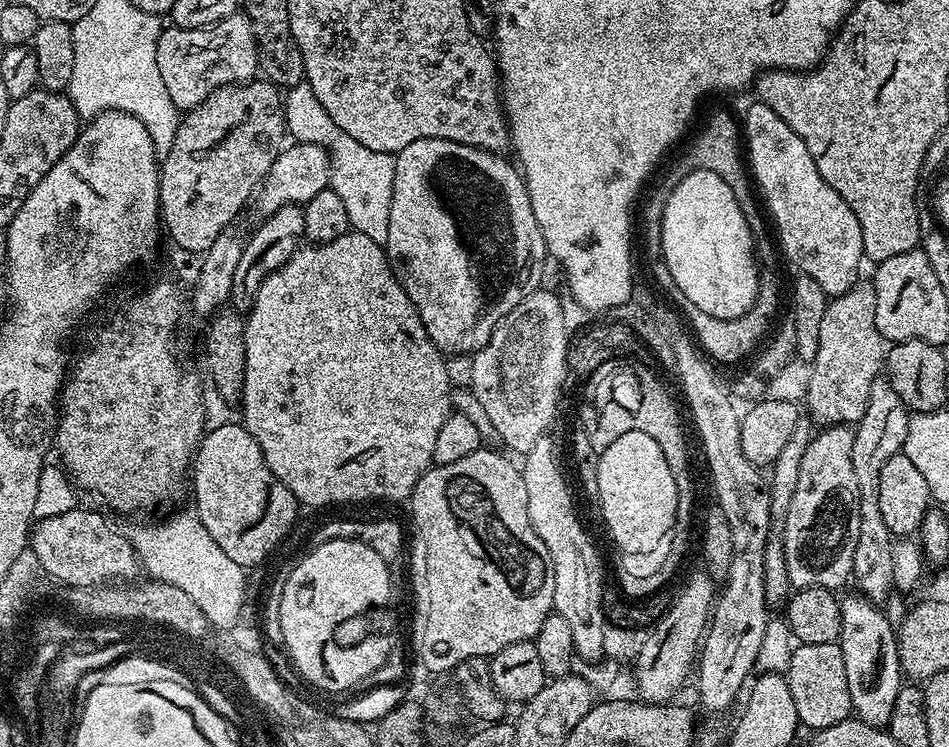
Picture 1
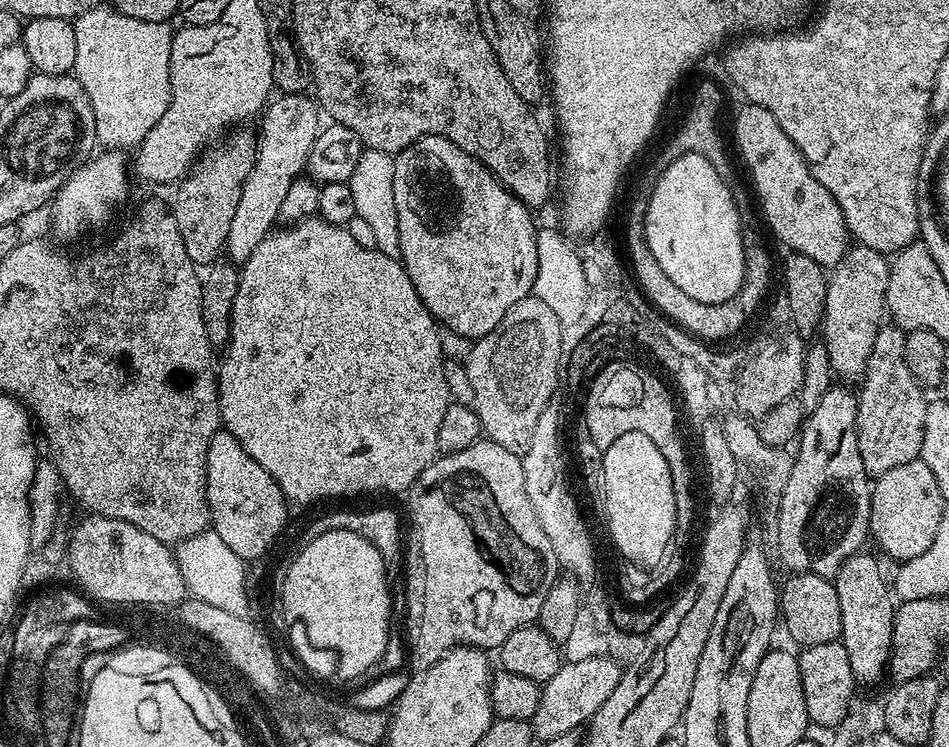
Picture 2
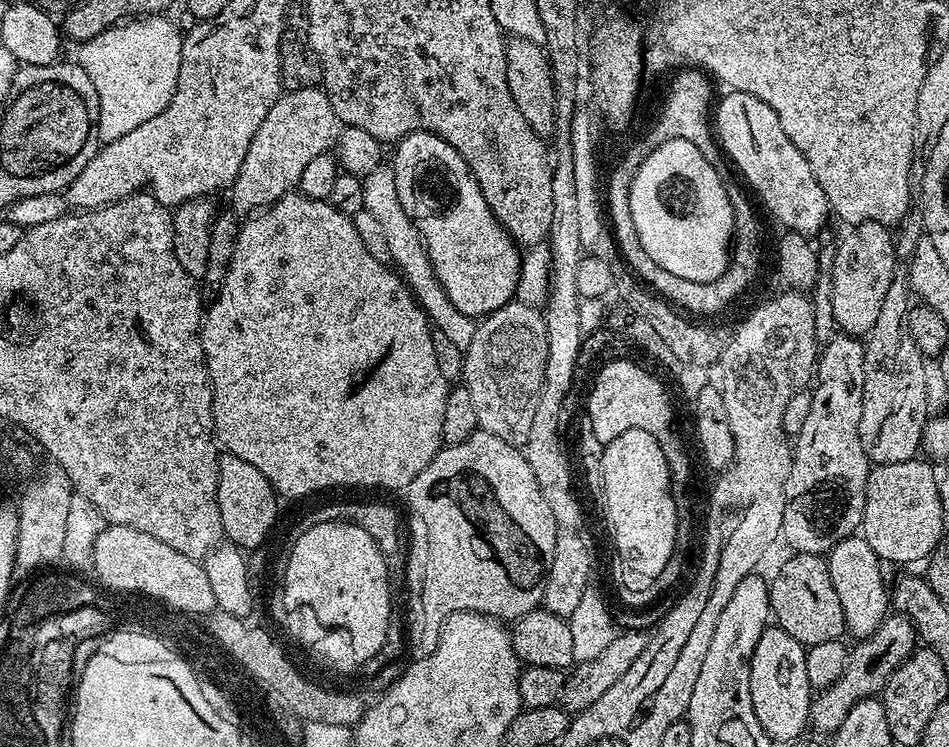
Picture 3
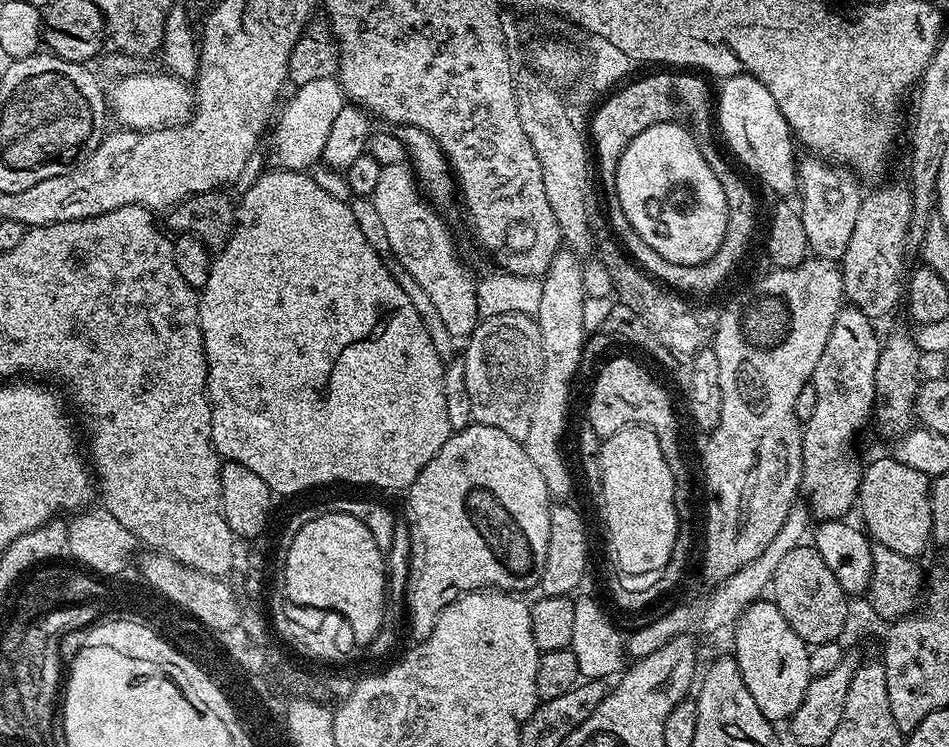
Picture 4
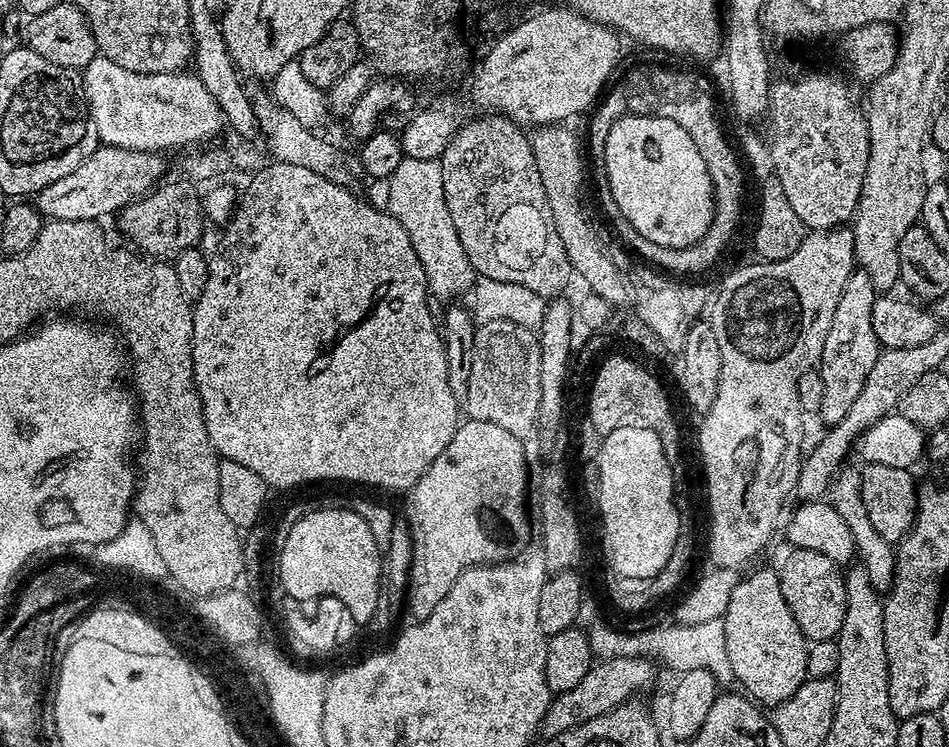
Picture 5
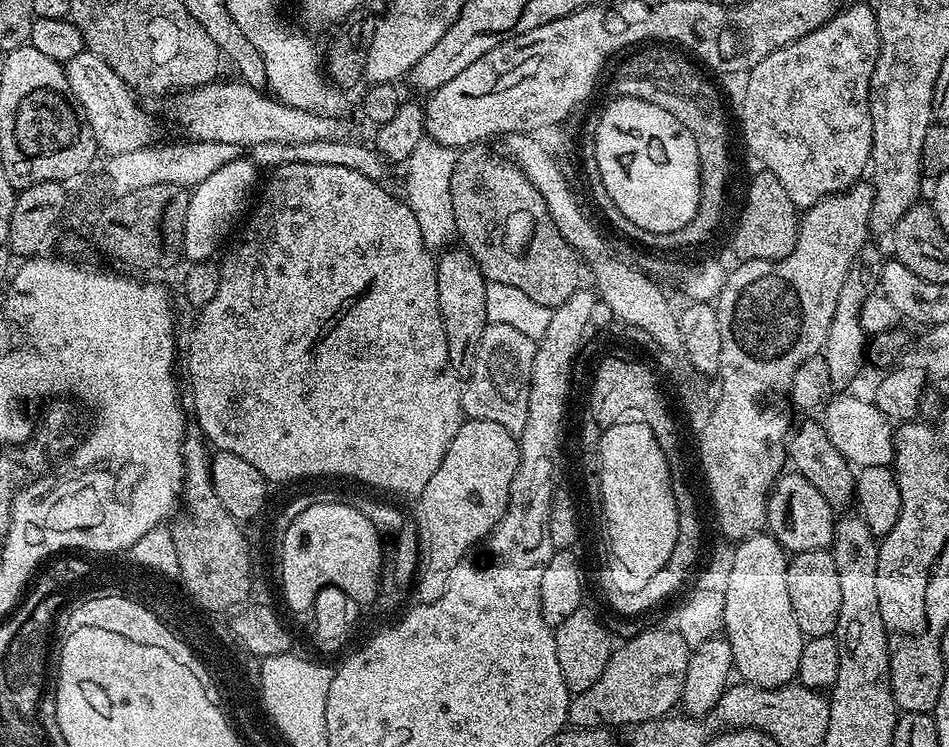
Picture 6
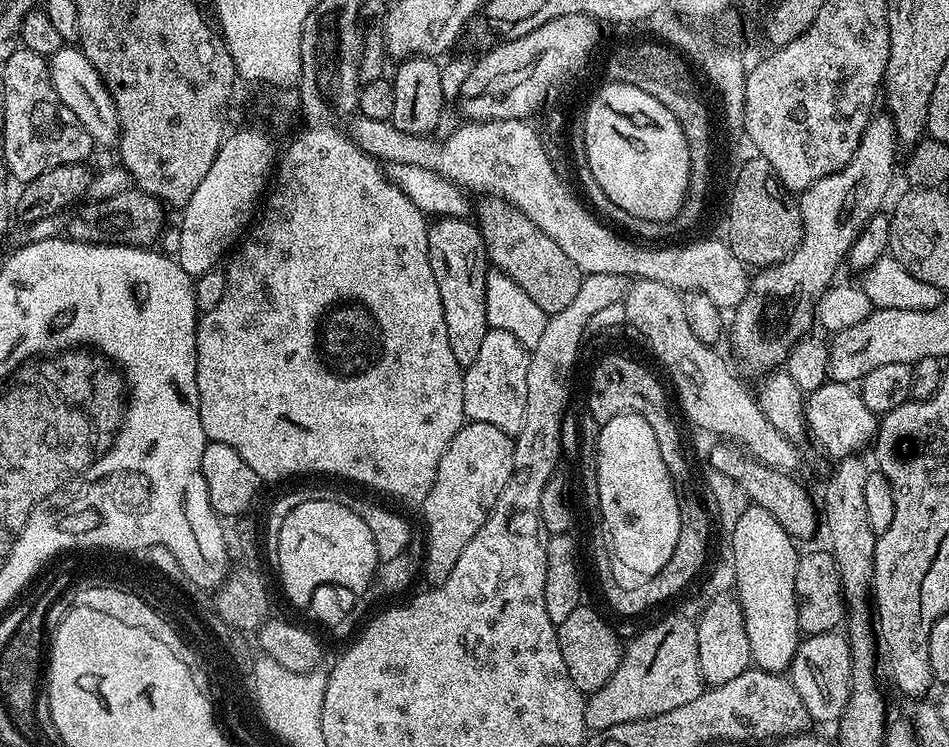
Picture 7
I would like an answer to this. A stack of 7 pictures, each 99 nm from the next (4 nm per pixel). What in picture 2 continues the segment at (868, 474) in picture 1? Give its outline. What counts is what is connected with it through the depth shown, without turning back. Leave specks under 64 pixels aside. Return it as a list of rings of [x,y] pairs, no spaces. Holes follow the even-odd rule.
[[[881,327],[874,338],[874,350],[870,350],[861,388],[858,388],[858,454],[862,454],[862,466],[872,478],[886,474],[886,470],[894,470],[894,466],[902,466],[902,462],[917,459],[922,450],[929,401],[924,400],[925,389],[906,366],[905,335],[903,328]]]

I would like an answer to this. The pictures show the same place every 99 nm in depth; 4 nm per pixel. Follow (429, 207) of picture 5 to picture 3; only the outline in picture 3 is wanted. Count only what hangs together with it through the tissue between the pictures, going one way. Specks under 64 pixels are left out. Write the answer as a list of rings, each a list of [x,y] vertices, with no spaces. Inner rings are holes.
[[[391,166],[376,168],[364,181],[364,211],[374,214],[374,219],[382,226],[382,234],[386,234],[386,246],[390,246],[391,263],[395,271],[399,272],[404,283],[412,290],[412,295],[420,303],[435,331],[440,332],[452,345],[458,346],[460,352],[465,352],[474,342],[477,321],[473,317],[462,314],[454,302],[442,290],[438,278],[432,269],[428,251],[424,245],[422,234],[418,234],[415,222],[402,210],[402,202],[398,202],[398,190],[394,190],[394,170]]]

